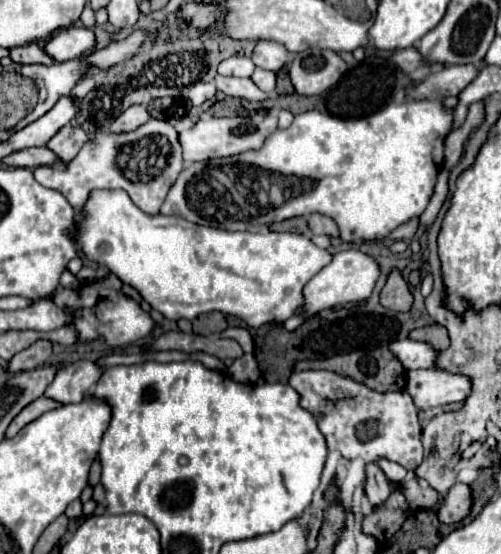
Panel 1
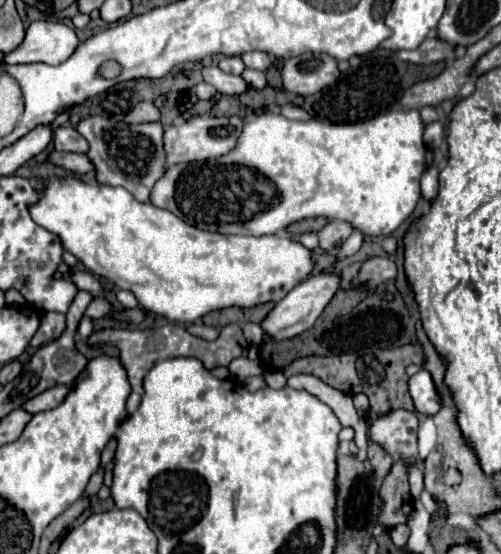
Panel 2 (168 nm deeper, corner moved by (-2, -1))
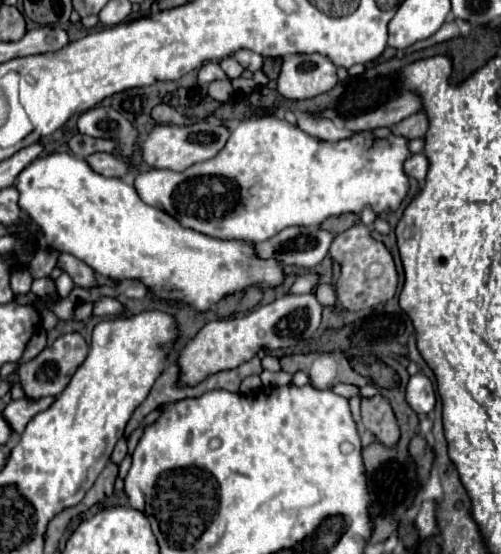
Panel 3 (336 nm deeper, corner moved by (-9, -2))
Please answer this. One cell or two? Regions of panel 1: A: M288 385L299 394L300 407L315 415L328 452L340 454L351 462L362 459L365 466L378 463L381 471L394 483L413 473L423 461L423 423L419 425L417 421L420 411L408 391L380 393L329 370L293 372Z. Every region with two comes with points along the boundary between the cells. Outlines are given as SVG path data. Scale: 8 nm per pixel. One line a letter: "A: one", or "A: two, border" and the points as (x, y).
A: two, border (376, 462), (380, 458), (393, 460), (401, 464), (409, 474)

